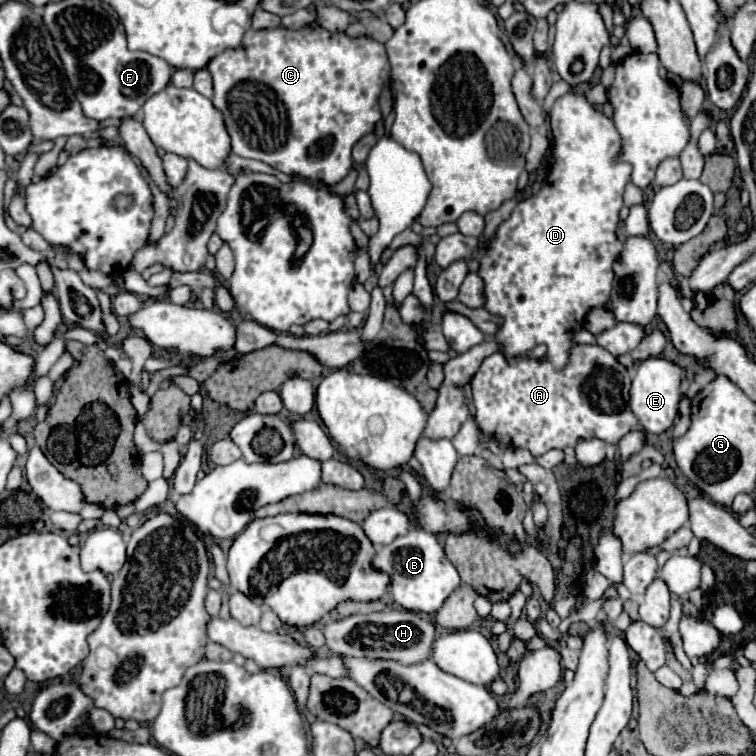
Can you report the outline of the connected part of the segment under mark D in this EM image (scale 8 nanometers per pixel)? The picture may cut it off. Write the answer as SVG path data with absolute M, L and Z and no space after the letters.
M566 93L556 99L550 111L550 125L554 135L554 165L550 175L536 195L530 195L526 203L524 199L518 201L514 213L498 225L480 257L478 275L484 281L484 309L502 319L494 335L500 353L512 359L528 353L536 345L546 345L548 361L552 361L556 369L564 369L564 365L568 365L568 349L576 345L572 333L584 327L590 309L608 305L614 281L612 265L620 259L624 247L624 241L618 239L618 213L632 167L614 159L620 151L620 135L614 123L602 111L596 111L582 95Z

